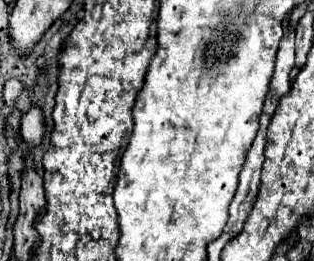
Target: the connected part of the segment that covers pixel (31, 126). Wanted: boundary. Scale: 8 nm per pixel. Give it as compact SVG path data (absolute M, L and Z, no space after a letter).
M31 107L23 119L21 119L21 137L25 139L25 143L31 147L41 143L41 137L45 133L45 123L43 123L43 115L37 107Z

